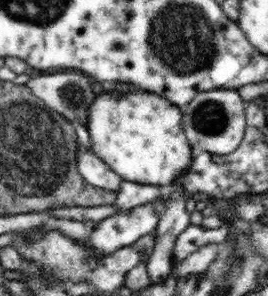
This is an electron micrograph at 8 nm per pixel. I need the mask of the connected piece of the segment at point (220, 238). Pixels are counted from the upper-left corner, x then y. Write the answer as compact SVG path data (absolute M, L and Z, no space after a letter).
M191 223L176 238L173 251L175 253L174 257L176 260L182 261L202 245L208 245L208 243L222 244L228 233L229 227L226 224L217 228L205 228Z

